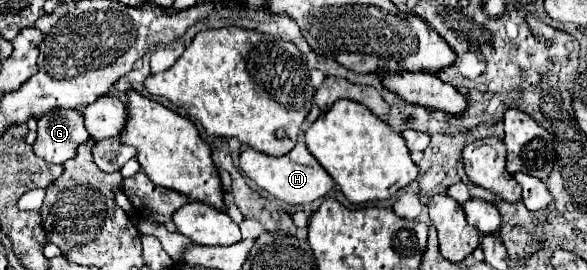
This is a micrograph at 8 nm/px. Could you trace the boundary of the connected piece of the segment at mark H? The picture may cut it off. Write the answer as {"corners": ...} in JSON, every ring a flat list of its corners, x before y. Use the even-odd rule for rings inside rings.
{"corners":[[297,142,297,146,285,154,285,156,269,156,263,152,257,152,253,148,245,148,239,158,241,170,263,190,267,190,271,196,287,202,287,204,307,204,321,196,325,196,333,188,333,178,321,168,317,158,307,150,305,142]]}

